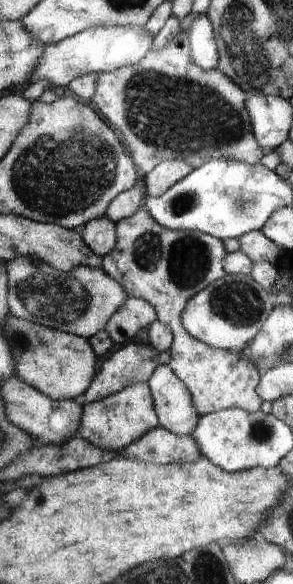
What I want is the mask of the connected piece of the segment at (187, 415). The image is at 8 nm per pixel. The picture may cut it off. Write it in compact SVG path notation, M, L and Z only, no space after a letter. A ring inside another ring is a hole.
M161 364L151 376L150 387L159 426L176 436L191 435L201 417L187 385L172 372L170 366Z

